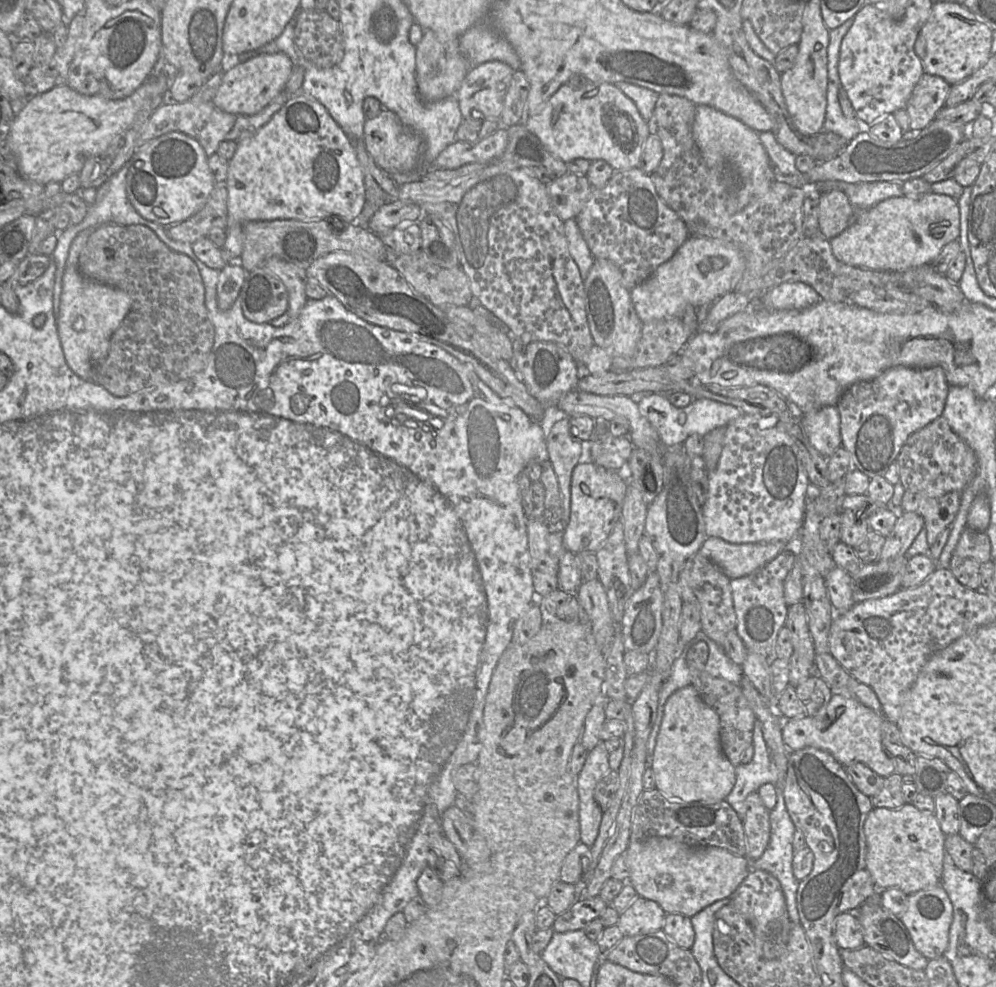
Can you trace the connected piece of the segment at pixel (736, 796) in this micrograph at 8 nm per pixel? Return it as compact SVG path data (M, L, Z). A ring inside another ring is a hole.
M760 721L754 722L753 728L754 755L751 762L735 767L736 782L725 801L735 810L743 822L746 816L746 798L752 792L758 792L760 786L775 783L778 780L778 769L772 760Z

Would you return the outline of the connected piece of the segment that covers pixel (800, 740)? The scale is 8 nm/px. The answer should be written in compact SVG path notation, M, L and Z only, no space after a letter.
M833 694L824 717L805 715L789 720L783 726L783 740L790 751L811 746L827 751L843 766L860 762L883 778L895 772L893 761L882 747L881 715L853 698Z

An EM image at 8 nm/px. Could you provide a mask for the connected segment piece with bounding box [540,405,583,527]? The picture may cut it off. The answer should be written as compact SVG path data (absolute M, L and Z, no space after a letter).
M555 405L546 407L545 415L540 422L547 428L547 451L559 483L566 527L571 512L572 472L579 463L583 440L571 435L570 417Z

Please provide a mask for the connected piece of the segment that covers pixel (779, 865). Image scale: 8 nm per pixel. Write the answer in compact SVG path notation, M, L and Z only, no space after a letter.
M776 787L777 803L770 811L770 840L762 856L751 862L751 869L763 870L774 876L780 883L786 902L789 918L792 923L798 924L797 891L800 881L793 874L792 862L794 857L793 838L796 831L784 800L784 789Z

